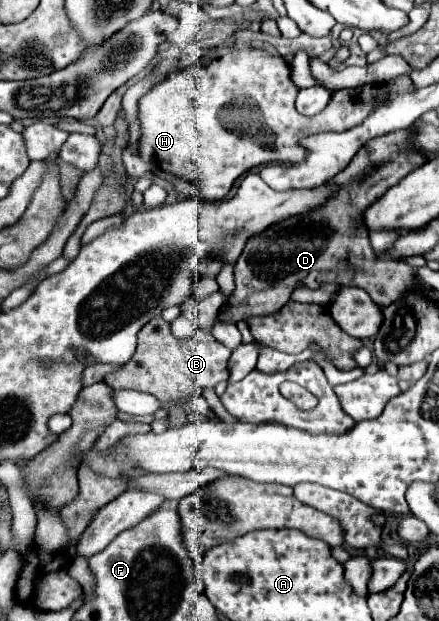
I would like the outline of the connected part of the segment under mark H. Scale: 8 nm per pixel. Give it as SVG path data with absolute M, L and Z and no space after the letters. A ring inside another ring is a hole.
M259 50L231 52L207 66L189 66L159 82L139 100L139 156L143 158L143 162L149 162L151 166L155 164L163 172L171 172L197 184L203 200L221 202L241 174L267 162L303 162L303 158L307 158L307 150L303 150L299 142L307 138L307 134L349 130L363 122L393 94L415 92L415 84L407 74L403 74L383 84L367 84L367 98L355 96L353 90L337 90L325 110L315 116L303 116L295 110L297 92L299 90L291 80L289 64L281 56L269 56Z

